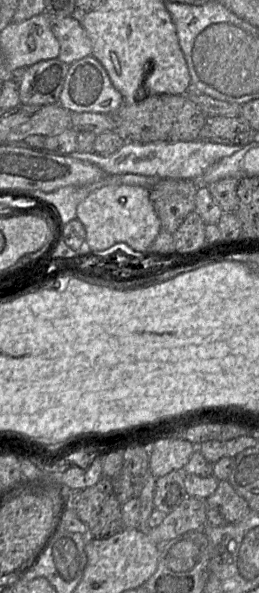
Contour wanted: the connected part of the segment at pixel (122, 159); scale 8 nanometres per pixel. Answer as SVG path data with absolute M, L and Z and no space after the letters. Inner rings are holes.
M199 139L194 141L151 143L126 141L119 150L109 156L101 156L95 152L81 153L77 151L67 155L71 156L72 158L94 164L101 168L107 175L138 174L147 177L190 179L198 181L211 166L213 166L222 158L233 155L242 148L243 145L225 145Z

